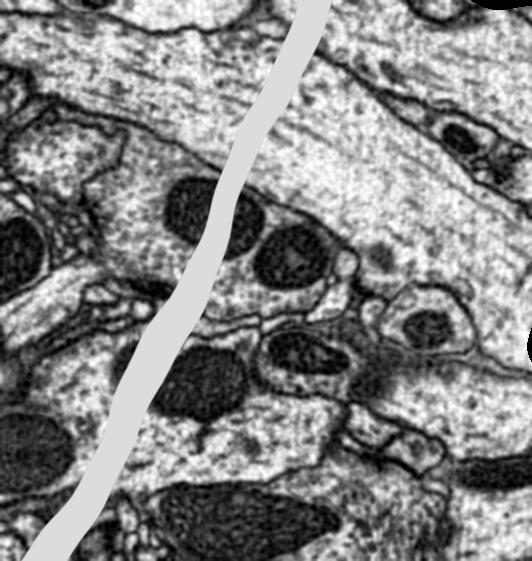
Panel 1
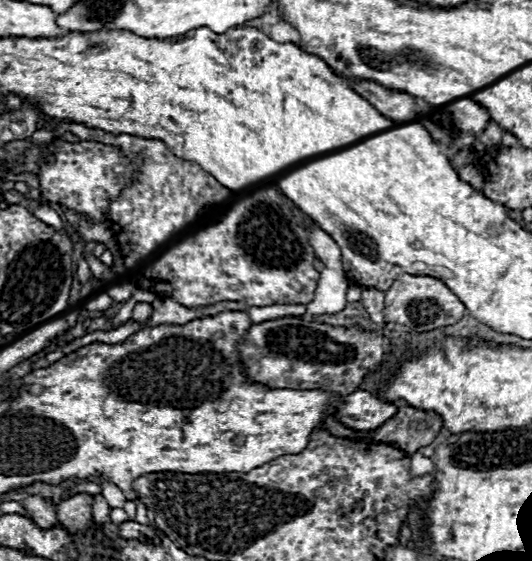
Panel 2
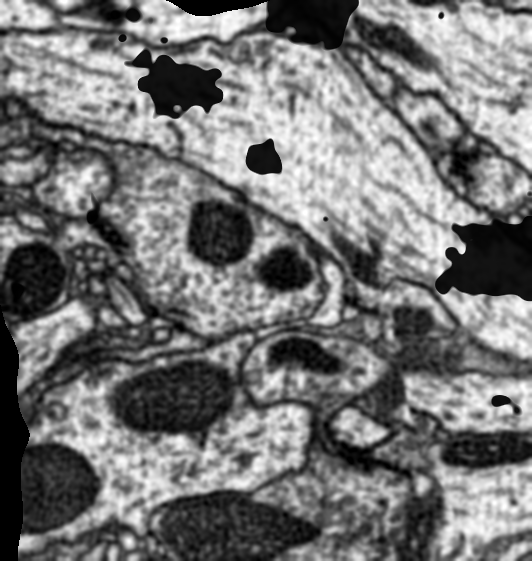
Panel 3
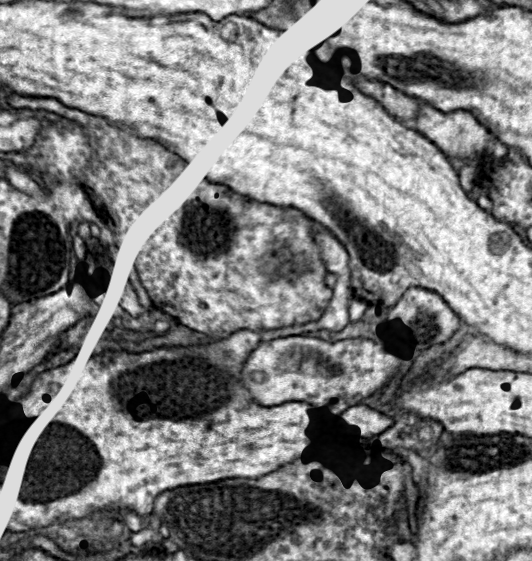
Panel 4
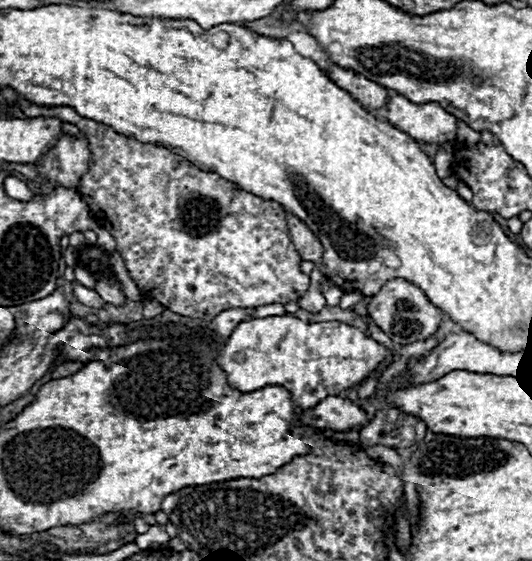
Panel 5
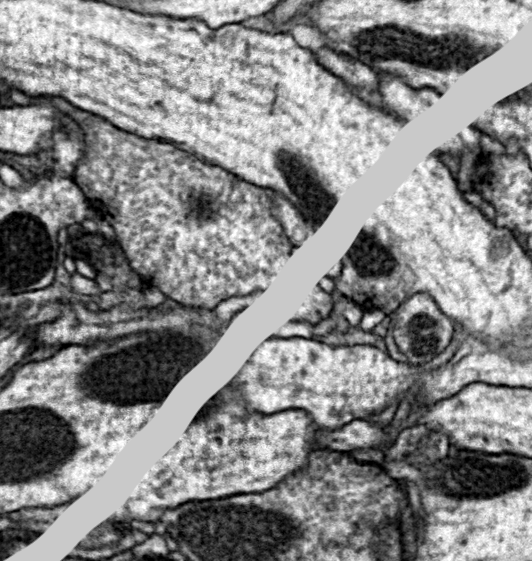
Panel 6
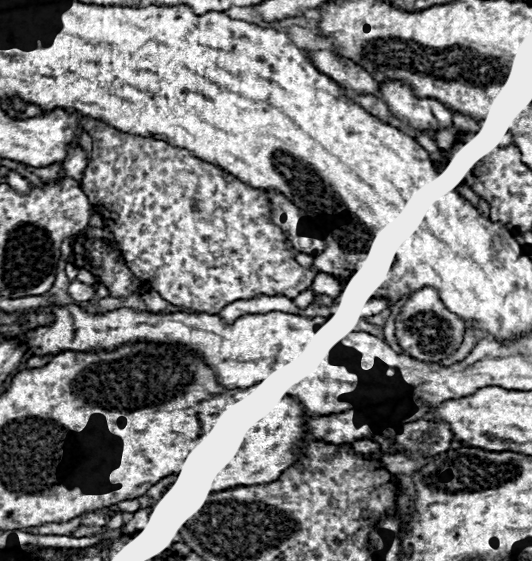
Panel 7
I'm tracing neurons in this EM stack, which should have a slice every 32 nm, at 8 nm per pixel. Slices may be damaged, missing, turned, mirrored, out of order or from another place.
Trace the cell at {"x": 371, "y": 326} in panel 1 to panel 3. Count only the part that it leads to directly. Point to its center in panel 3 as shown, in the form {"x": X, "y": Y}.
{"x": 372, "y": 322}

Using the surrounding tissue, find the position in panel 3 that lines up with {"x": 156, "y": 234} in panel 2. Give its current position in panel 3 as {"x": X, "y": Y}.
{"x": 149, "y": 231}

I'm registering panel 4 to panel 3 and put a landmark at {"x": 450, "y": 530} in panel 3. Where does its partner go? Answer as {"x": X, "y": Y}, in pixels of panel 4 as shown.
{"x": 444, "y": 514}

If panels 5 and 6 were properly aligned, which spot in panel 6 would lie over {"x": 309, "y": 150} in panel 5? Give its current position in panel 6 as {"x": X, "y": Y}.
{"x": 303, "y": 137}

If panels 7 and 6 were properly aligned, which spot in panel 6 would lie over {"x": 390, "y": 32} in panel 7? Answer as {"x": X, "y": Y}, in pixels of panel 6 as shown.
{"x": 387, "y": 21}

